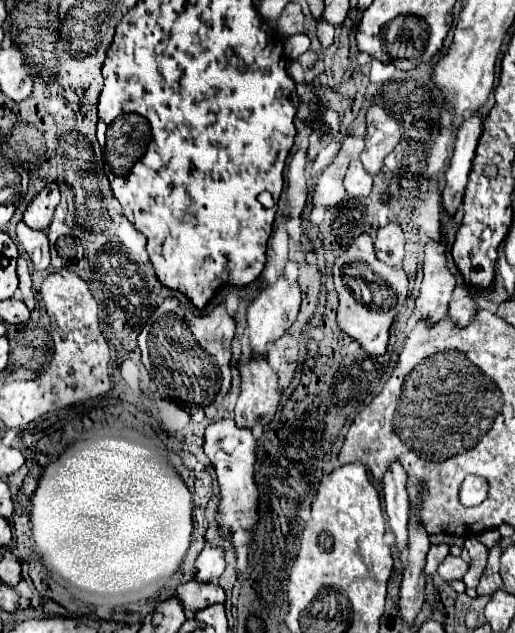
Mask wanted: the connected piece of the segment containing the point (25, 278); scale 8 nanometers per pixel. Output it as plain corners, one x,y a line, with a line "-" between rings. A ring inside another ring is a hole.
18,259
18,279
20,279
20,293
22,293
22,299
26,303
26,307
32,311
36,307
36,299
34,299
34,293
32,293
32,279
30,279
30,273
28,273
28,263
26,259

